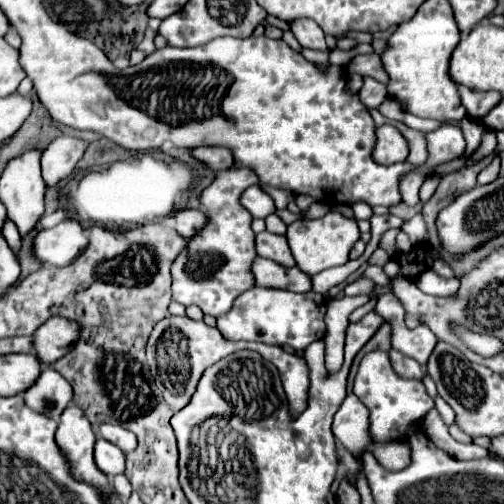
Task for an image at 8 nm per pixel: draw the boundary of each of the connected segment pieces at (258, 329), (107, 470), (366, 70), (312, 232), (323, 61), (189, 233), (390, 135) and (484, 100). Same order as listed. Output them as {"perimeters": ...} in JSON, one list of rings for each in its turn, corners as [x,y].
{"perimeters":[[[[253,287],[235,301],[233,309],[221,317],[217,317],[217,329],[227,339],[245,339],[245,341],[261,341],[269,345],[289,345],[295,351],[303,351],[309,343],[323,339],[325,335],[325,299],[315,293],[293,293],[285,289],[269,289],[269,287]]],[[[97,437],[95,441],[95,463],[109,477],[125,471],[125,455],[119,451],[117,445],[109,443],[103,437]]],[[[369,53],[369,55],[357,55],[349,61],[347,65],[349,73],[359,73],[359,75],[373,75],[377,81],[381,83],[389,83],[389,75],[385,75],[383,67],[381,67],[381,57],[377,53]]],[[[329,207],[327,215],[321,219],[299,219],[287,227],[287,241],[291,253],[297,261],[297,267],[309,275],[317,275],[329,267],[343,265],[349,259],[351,247],[361,239],[357,219],[343,215],[337,207]]],[[[301,49],[301,55],[303,55],[305,59],[309,59],[311,63],[319,65],[319,67],[329,65],[329,53],[327,53],[327,51],[309,51],[309,49]]],[[[179,209],[173,217],[175,231],[185,239],[191,239],[205,225],[205,213],[201,213],[199,209]]],[[[393,125],[377,127],[377,143],[373,149],[373,159],[377,159],[377,163],[383,163],[383,165],[399,163],[399,161],[405,161],[407,155],[409,155],[407,141],[399,133],[399,129],[395,129]]],[[[459,87],[459,95],[467,115],[473,119],[481,119],[501,99],[499,91],[471,91],[467,87]]]]}

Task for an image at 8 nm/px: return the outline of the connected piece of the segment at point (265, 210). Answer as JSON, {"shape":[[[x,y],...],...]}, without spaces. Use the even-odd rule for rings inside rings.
{"shape":[[[259,185],[247,187],[247,191],[241,195],[241,205],[243,205],[253,217],[259,217],[259,219],[265,219],[267,215],[271,215],[271,213],[275,211],[273,199],[271,199]]]}

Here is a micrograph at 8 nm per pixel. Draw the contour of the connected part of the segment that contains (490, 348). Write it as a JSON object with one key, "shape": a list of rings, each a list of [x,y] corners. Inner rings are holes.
{"shape":[[[455,323],[451,325],[451,329],[469,349],[473,349],[481,357],[493,357],[493,355],[499,355],[503,351],[501,341],[493,335],[481,335],[481,333],[465,331],[465,327],[457,327]]]}

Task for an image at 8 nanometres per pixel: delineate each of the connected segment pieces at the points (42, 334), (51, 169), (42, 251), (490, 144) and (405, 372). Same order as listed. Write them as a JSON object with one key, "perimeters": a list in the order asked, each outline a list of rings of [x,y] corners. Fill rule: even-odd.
{"perimeters":[[[[51,317],[33,333],[33,353],[37,359],[41,359],[41,365],[51,365],[69,351],[77,337],[77,323],[63,317]]],[[[69,135],[55,137],[41,157],[45,183],[51,187],[57,185],[61,179],[69,177],[77,161],[83,157],[85,149],[87,141],[83,141],[81,137],[69,137]]],[[[67,219],[51,229],[43,229],[33,239],[33,255],[45,265],[65,267],[87,247],[87,231],[81,223]]],[[[493,129],[486,130],[482,139],[482,144],[473,154],[473,157],[469,159],[465,167],[471,167],[475,165],[475,163],[481,161],[484,157],[494,153],[496,146],[497,146],[496,131]]],[[[391,351],[391,353],[389,353],[389,359],[391,359],[391,367],[395,369],[395,373],[397,373],[399,377],[423,381],[425,371],[421,369],[421,365],[419,365],[415,359],[405,357],[405,355],[399,353],[399,351]]]]}

